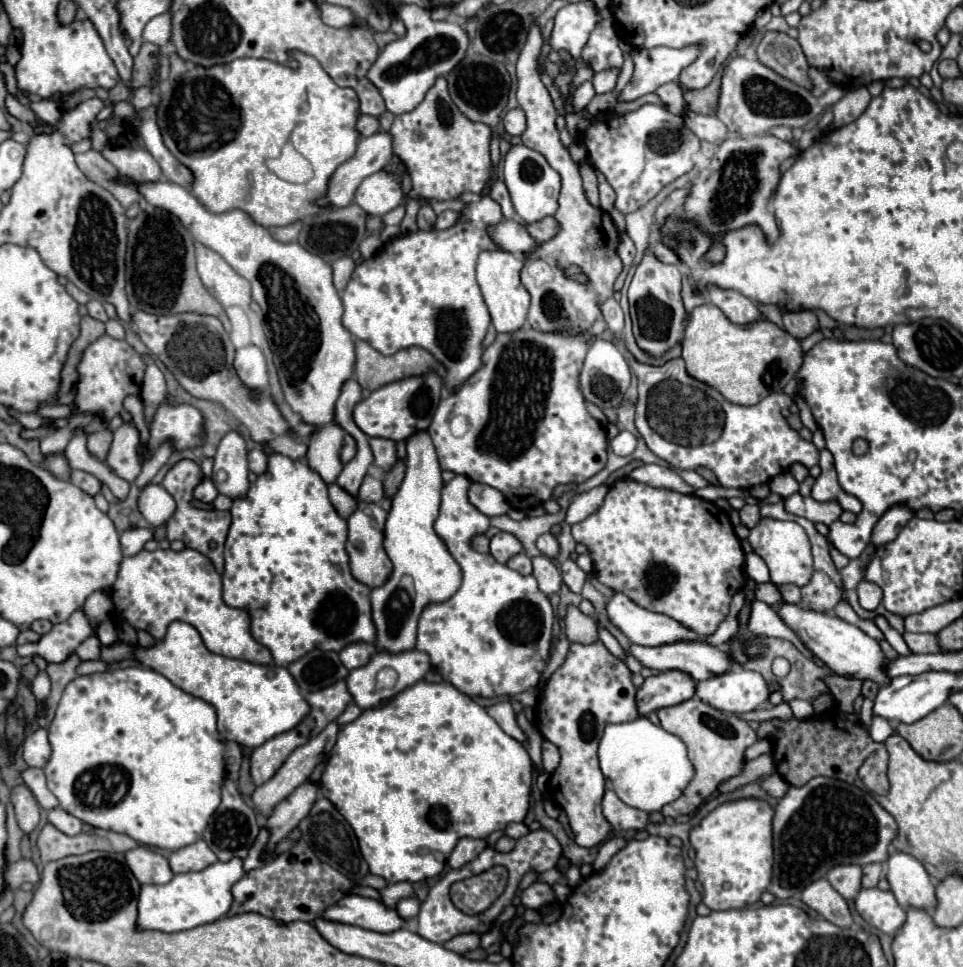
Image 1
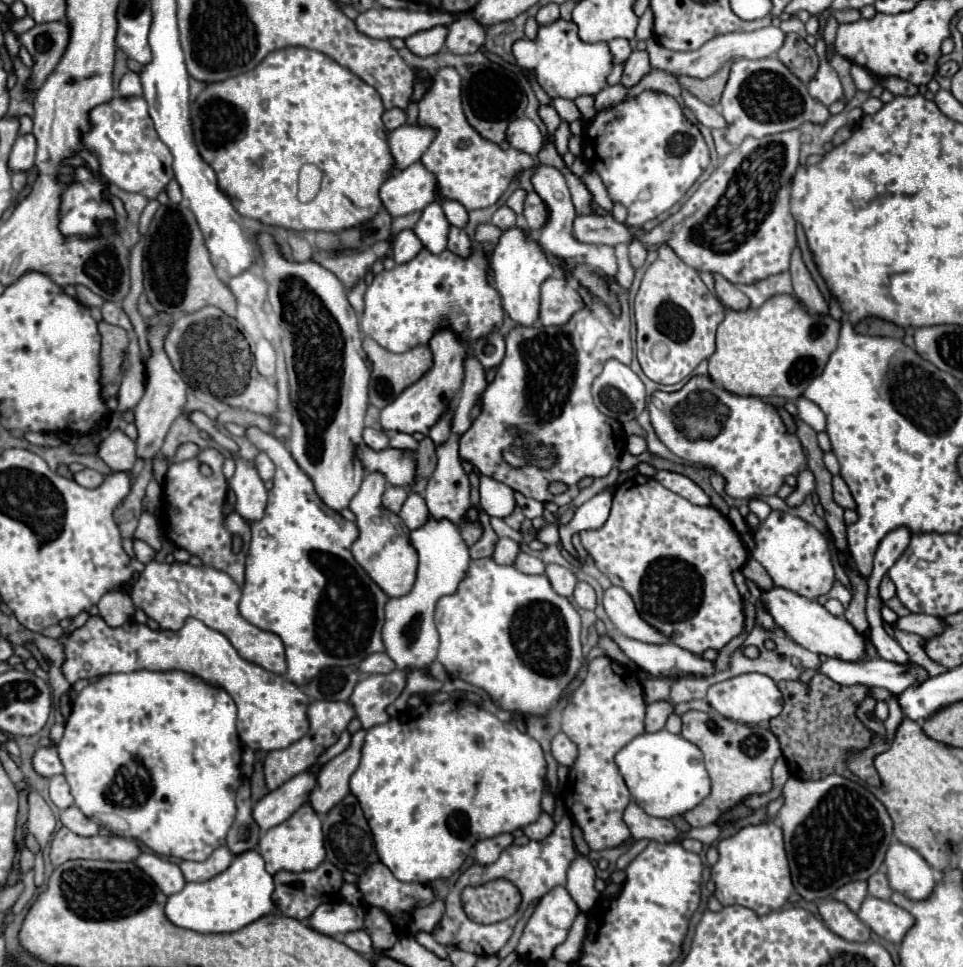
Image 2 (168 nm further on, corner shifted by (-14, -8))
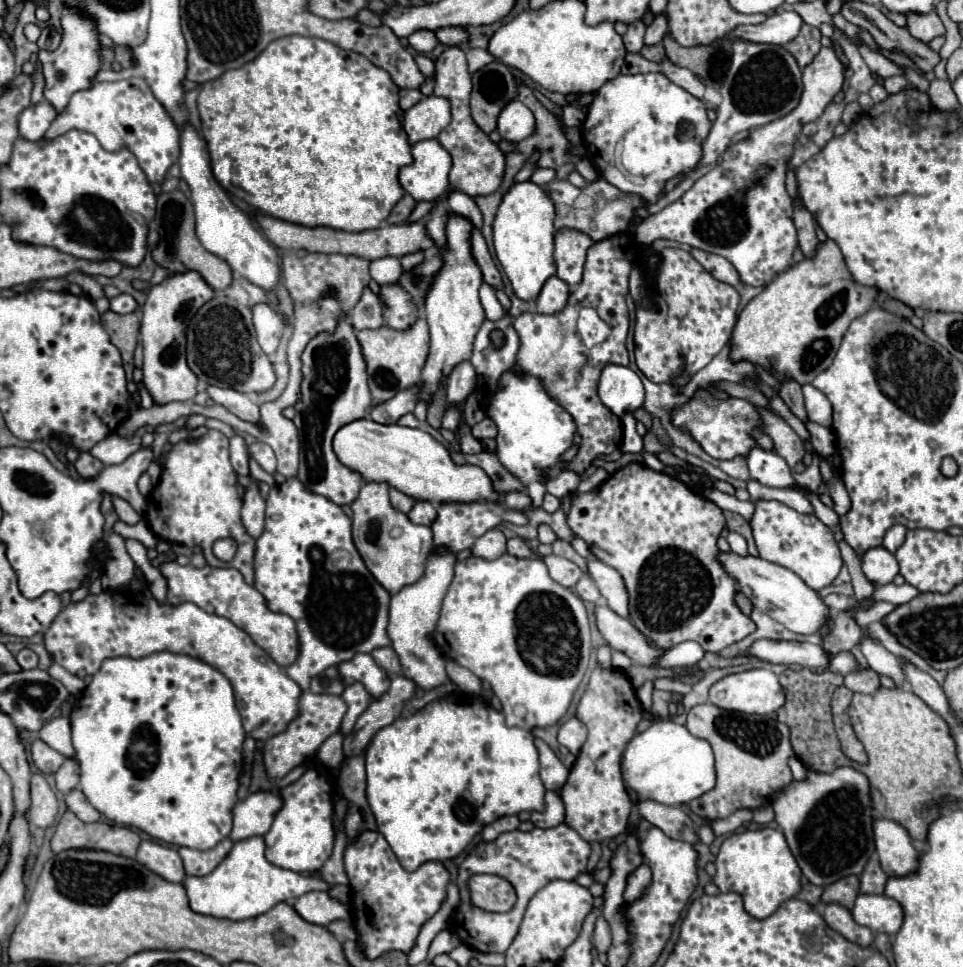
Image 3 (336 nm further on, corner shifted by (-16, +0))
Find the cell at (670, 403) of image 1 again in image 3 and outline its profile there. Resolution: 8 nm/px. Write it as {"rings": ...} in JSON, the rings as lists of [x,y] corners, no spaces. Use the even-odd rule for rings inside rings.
{"rings":[[[698,389],[686,405],[676,407],[676,411],[672,411],[672,425],[700,443],[714,459],[734,459],[738,455],[748,457],[752,447],[760,447],[756,439],[752,439],[752,431],[764,431],[762,417],[750,401],[738,397],[716,399],[708,389]]]}

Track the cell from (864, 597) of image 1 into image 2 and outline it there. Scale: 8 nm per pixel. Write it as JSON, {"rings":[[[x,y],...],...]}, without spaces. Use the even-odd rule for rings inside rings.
{"rings":[[[884,575],[884,577],[882,577],[882,583],[880,583],[880,599],[882,599],[882,601],[888,601],[888,599],[894,597],[894,595],[896,595],[894,583],[892,583],[892,579],[890,579],[888,575]]]}

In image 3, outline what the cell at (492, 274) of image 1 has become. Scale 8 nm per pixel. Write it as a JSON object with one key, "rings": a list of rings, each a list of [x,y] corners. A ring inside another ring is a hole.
{"rings":[[[530,181],[516,183],[504,195],[494,221],[496,257],[512,283],[514,295],[522,301],[534,301],[546,283],[556,273],[554,251],[554,205],[546,191]]]}

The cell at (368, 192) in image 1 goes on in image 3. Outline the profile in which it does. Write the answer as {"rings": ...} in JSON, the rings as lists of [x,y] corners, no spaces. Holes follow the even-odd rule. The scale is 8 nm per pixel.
{"rings":[[[436,139],[420,141],[412,147],[414,163],[400,169],[400,187],[416,201],[434,201],[448,191],[448,171],[452,159]]]}

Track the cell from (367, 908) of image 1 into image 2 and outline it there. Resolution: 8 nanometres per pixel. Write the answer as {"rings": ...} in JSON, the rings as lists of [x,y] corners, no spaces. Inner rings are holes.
{"rings":[[[322,903],[308,919],[310,927],[322,935],[350,933],[364,927],[364,909],[348,903]]]}

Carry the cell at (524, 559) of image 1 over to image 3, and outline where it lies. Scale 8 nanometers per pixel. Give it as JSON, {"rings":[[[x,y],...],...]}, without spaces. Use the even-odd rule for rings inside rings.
{"rings":[[[518,537],[508,541],[508,553],[514,555],[514,557],[520,557],[520,559],[542,559],[540,555],[536,555],[536,553],[528,547],[528,543],[526,543],[524,539],[518,539]]]}

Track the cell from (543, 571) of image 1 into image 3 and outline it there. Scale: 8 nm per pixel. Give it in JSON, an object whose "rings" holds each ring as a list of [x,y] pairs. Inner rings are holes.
{"rings":[[[548,555],[548,557],[544,557],[544,563],[546,563],[548,571],[550,571],[550,577],[552,577],[556,583],[560,583],[562,587],[572,589],[572,587],[578,583],[578,579],[582,577],[582,571],[580,571],[572,561],[568,561],[568,559],[564,559],[564,557]]]}

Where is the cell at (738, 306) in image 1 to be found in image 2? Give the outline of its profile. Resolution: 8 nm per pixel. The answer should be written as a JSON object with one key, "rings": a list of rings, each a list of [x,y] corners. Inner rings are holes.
{"rings":[[[714,273],[714,283],[716,283],[716,295],[718,295],[718,299],[720,299],[726,307],[736,309],[736,311],[748,309],[748,305],[750,305],[748,297],[746,297],[736,285],[732,285],[726,277]]]}

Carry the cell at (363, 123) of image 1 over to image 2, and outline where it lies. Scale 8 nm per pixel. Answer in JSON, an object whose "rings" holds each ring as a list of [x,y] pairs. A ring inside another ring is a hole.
{"rings":[[[394,107],[394,109],[388,109],[388,111],[384,113],[384,125],[386,125],[388,131],[394,131],[394,129],[402,127],[404,123],[406,123],[406,111]]]}

